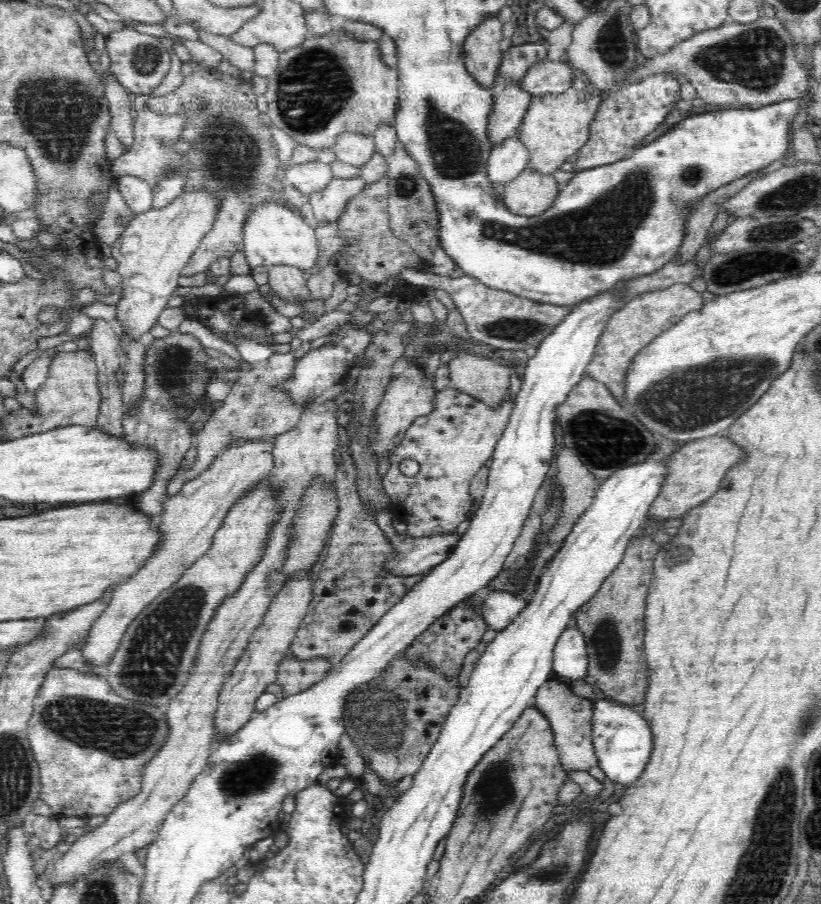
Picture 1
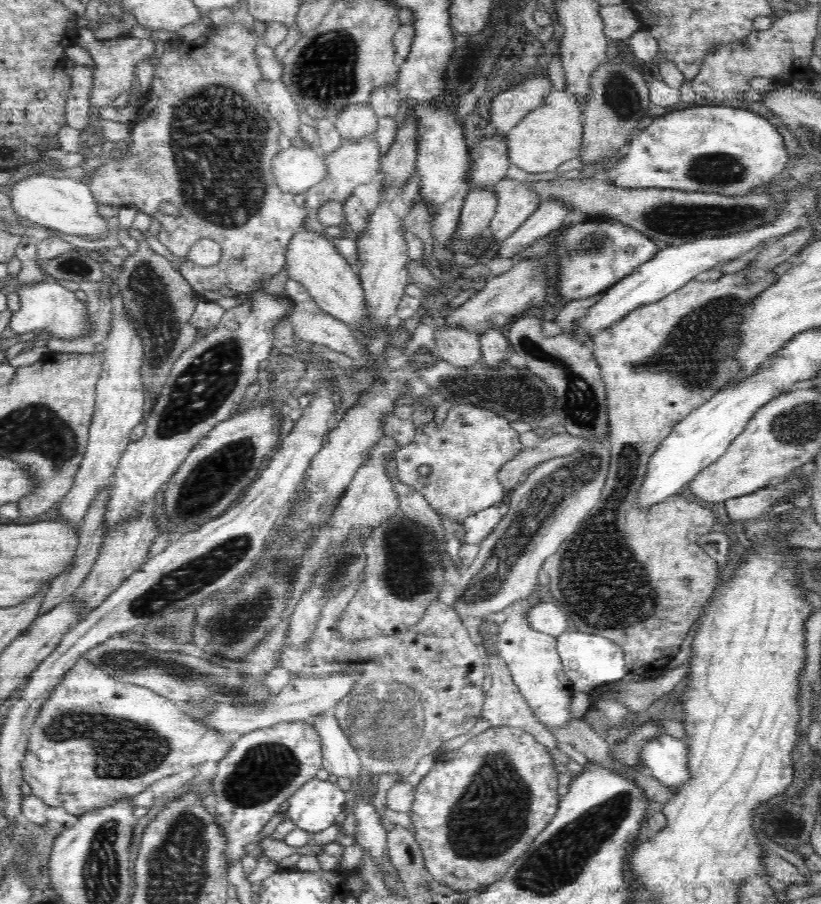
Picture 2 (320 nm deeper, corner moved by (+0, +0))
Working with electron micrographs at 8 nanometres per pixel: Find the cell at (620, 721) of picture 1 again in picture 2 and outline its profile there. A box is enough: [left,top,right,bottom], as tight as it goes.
[641,734,691,789]

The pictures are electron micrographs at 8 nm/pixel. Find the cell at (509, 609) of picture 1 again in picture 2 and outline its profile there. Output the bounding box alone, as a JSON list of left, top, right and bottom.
[526,598,568,638]

